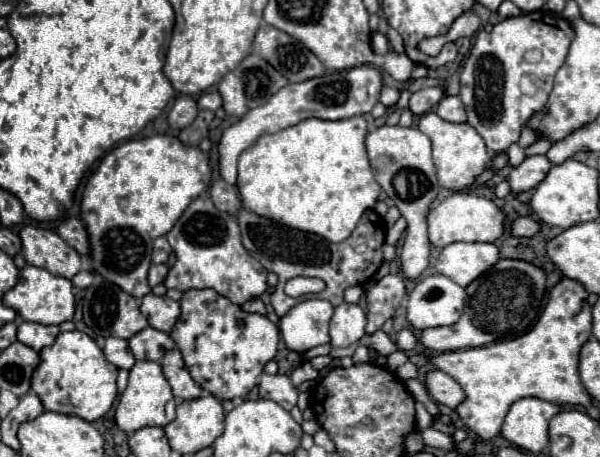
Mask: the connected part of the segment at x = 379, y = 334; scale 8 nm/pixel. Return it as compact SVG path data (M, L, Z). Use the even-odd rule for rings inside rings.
M376 331L374 335L364 335L360 343L368 345L368 347L376 347L376 351L378 351L380 355L390 355L390 353L394 353L394 351L398 349L384 331Z

